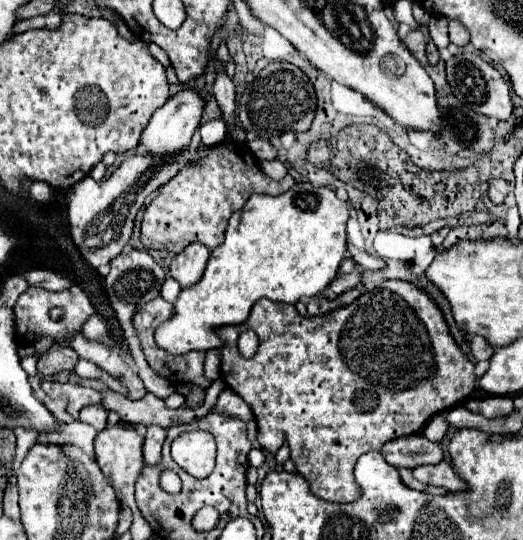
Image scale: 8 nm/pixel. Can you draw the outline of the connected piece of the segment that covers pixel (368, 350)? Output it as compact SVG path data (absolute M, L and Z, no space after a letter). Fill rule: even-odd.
M389 280L379 290L365 292L361 298L357 298L347 308L337 308L335 312L329 312L325 316L315 316L315 318L311 318L311 316L301 318L297 314L295 306L279 304L279 302L271 302L267 298L261 298L253 306L251 316L245 324L225 326L219 330L219 336L225 342L225 346L219 350L223 356L221 380L251 406L255 420L257 420L257 442L261 444L261 448L267 452L277 452L283 444L287 444L291 448L291 460L297 464L297 472L303 474L307 478L307 482L311 484L311 492L315 496L319 496L323 500L331 500L331 502L353 502L361 496L361 490L353 478L353 468L355 468L355 462L359 460L361 454L365 454L369 450L381 450L383 444L389 440L421 432L421 428L431 420L431 416L457 406L475 388L475 374L473 374L475 366L467 360L467 356L459 350L459 346L451 338L441 310L435 306L435 302L423 290L419 290L413 284L403 282L403 280ZM247 328L259 336L259 354L255 354L255 358L241 358L241 354L237 350L237 338Z

